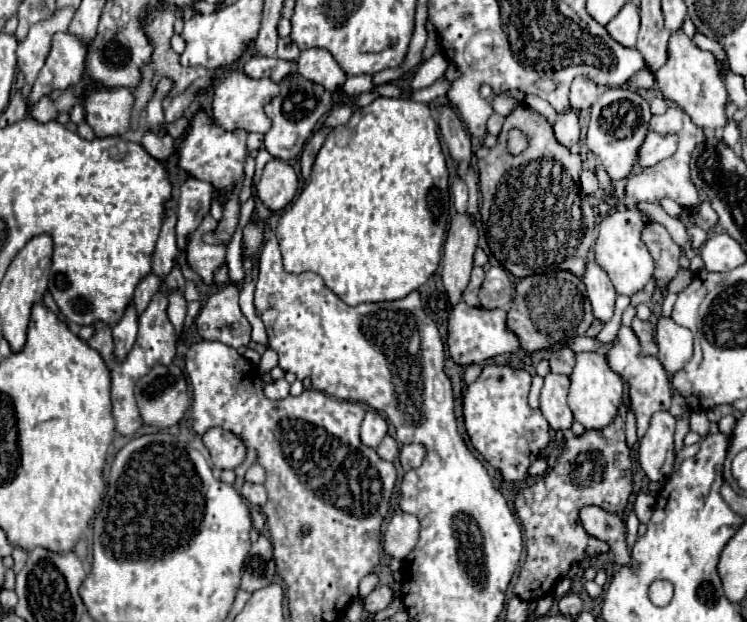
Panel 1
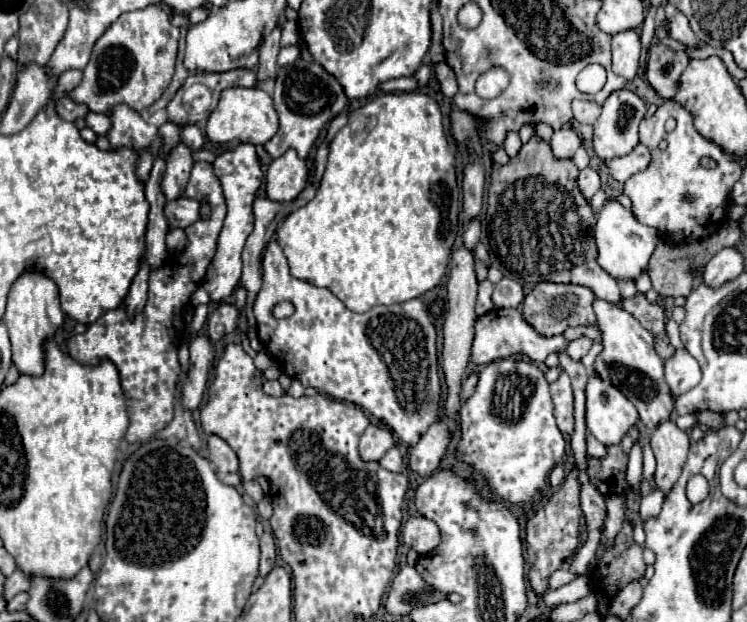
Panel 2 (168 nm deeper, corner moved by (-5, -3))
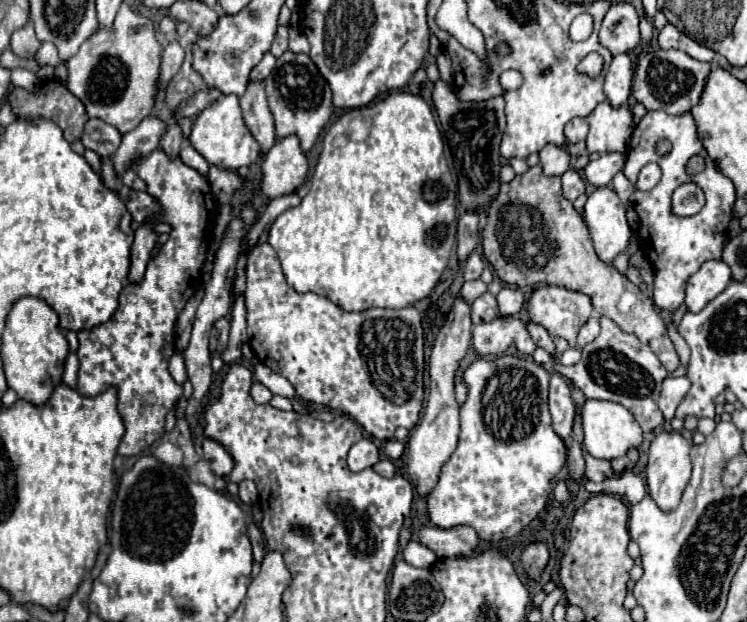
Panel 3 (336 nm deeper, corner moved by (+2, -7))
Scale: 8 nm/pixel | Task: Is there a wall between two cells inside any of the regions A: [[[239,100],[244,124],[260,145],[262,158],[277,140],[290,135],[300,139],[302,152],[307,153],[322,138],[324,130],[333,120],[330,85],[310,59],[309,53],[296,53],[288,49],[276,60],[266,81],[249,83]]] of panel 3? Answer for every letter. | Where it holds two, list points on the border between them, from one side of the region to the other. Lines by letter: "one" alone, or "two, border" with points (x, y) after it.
A: two, border (263, 82), (266, 101), (274, 120), (274, 133), (277, 139)

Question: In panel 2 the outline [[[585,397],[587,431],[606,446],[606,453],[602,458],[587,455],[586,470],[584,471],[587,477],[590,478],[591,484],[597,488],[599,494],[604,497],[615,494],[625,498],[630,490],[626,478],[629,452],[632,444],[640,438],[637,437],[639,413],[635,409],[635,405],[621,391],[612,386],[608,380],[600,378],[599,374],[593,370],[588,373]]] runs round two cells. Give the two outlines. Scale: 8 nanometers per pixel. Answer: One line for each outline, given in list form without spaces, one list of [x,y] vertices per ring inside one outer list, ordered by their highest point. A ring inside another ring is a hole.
[[[593,370],[588,373],[585,397],[587,431],[606,447],[620,444],[624,436],[626,436],[626,432],[639,424],[639,413],[635,409],[635,405],[615,386],[612,386],[611,382],[600,378],[599,374]]]
[[[637,426],[629,429],[620,444],[607,446],[605,456],[602,458],[587,455],[584,471],[591,484],[604,497],[615,494],[625,498],[630,490],[626,478],[627,465],[630,448],[640,438],[637,437],[637,429]]]

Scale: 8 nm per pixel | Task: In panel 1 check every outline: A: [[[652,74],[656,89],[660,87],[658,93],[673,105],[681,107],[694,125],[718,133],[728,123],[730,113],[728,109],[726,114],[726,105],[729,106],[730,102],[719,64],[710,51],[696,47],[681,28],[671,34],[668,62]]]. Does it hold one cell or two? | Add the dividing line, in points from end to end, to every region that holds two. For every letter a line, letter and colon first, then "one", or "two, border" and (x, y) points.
A: one

